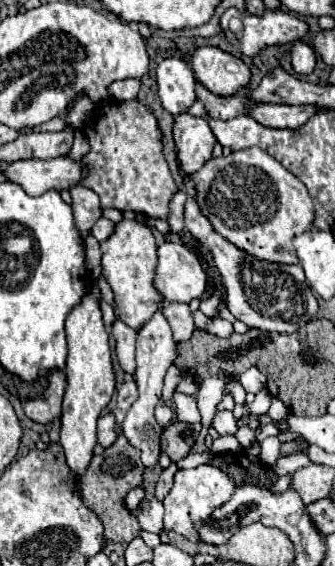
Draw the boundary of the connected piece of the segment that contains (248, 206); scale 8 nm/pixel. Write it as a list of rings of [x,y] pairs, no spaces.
[[[259,147],[233,151],[219,159],[209,159],[191,175],[197,187],[197,201],[209,215],[215,231],[239,249],[271,263],[297,263],[293,237],[313,227],[313,199],[307,187],[279,161]]]

